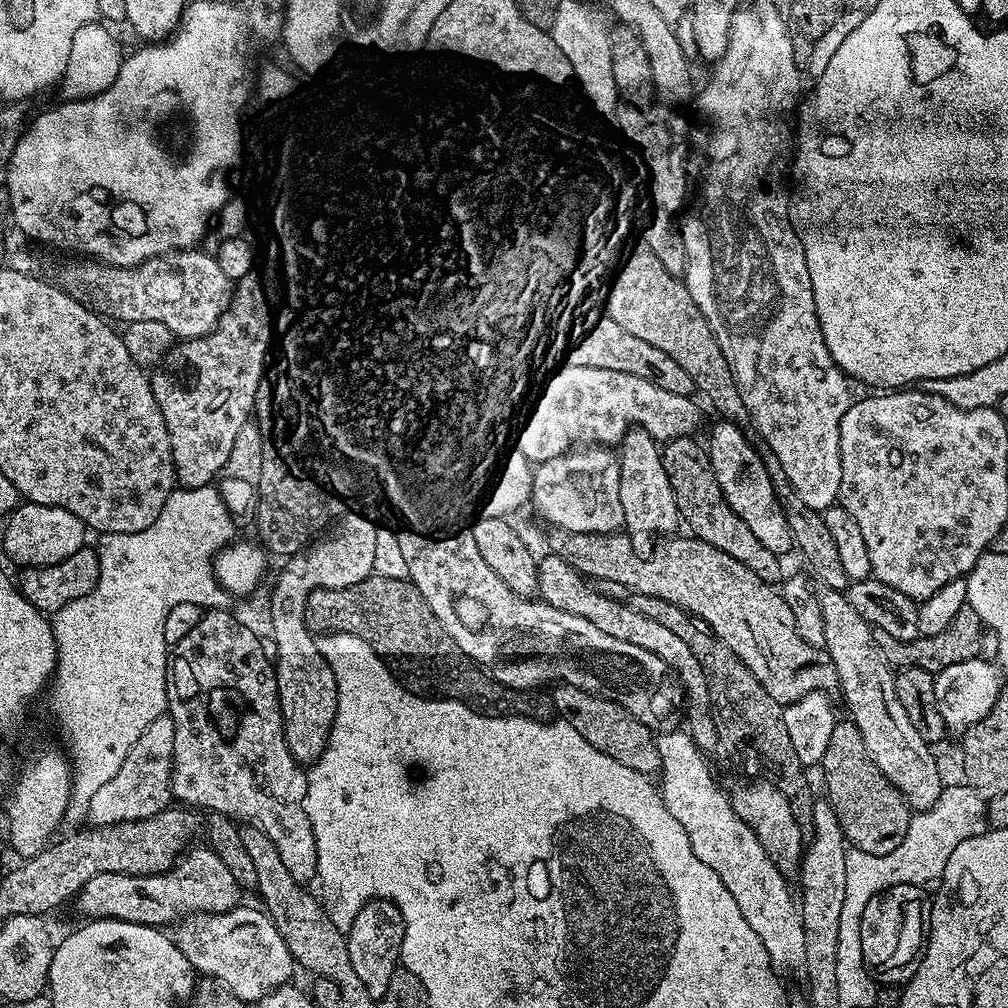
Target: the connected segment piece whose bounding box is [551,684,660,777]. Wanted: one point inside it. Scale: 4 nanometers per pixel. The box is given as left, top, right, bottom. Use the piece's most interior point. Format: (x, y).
(611, 729)

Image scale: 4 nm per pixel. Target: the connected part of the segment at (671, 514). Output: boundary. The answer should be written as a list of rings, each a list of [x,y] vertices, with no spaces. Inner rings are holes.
[[[633,426],[624,433],[624,439],[618,445],[620,477],[618,478],[618,494],[622,497],[622,514],[627,535],[632,537],[632,544],[637,550],[651,536],[659,532],[672,534],[676,524],[681,523],[680,511],[674,498],[674,490],[670,490],[670,478],[666,478],[666,466],[661,445],[646,429]]]

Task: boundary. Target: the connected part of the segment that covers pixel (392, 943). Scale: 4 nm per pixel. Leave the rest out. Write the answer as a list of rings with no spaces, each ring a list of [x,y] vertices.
[[[372,900],[364,904],[362,910],[354,918],[354,922],[346,933],[350,963],[358,973],[362,986],[366,986],[366,994],[377,1001],[386,994],[386,986],[390,986],[390,978],[400,964],[400,947],[404,937],[404,923],[400,911],[388,900]]]

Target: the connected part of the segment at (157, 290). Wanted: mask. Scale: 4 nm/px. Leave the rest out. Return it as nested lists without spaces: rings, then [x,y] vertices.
[[[177,250],[144,260],[135,268],[76,262],[80,264],[68,264],[61,270],[58,284],[65,292],[83,298],[105,318],[119,322],[162,322],[172,331],[173,337],[193,340],[195,336],[205,336],[215,328],[218,318],[232,299],[234,287],[233,281],[222,272],[215,255],[207,256],[200,251]]]

